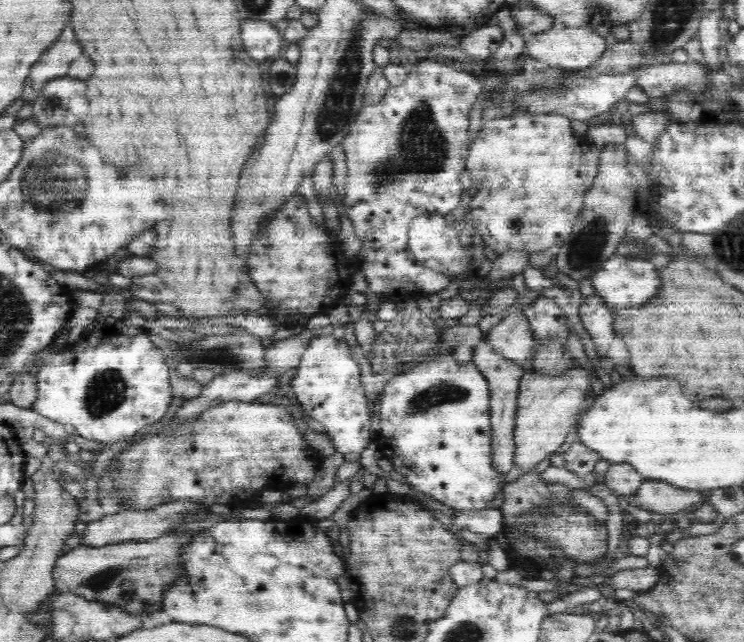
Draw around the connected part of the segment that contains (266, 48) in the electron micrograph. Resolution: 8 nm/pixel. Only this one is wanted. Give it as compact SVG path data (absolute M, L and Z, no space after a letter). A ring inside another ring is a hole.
M242 20L241 32L245 50L257 61L280 58L283 45L287 44L270 21Z

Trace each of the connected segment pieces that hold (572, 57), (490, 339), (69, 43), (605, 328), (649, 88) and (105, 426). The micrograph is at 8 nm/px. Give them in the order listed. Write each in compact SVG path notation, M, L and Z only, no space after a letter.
M549 28L544 32L537 33L526 39L526 57L535 57L544 64L558 65L559 68L580 71L591 67L600 60L600 57L607 51L606 40L603 32L594 29L584 28Z
M523 310L502 316L500 322L488 332L487 342L520 366L528 364L536 348L533 330Z
M66 28L62 32L62 36L58 38L58 42L54 46L50 46L48 52L44 52L40 56L40 60L32 66L20 100L17 101L17 108L40 94L43 86L49 80L66 76L68 66L72 64L70 60L76 60L78 56L82 56L82 48L76 40L76 34L72 32L72 28Z
M596 292L582 301L580 320L586 332L590 334L590 338L594 338L596 348L610 348L614 338L614 312Z
M688 58L685 63L652 64L638 68L636 86L652 98L663 97L665 93L673 93L682 89L690 89L692 93L705 93L709 79L707 67L697 60Z
M112 319L64 348L62 354L47 355L48 360L37 372L38 399L33 404L36 413L62 425L72 425L75 434L86 440L97 440L103 447L130 440L145 426L164 418L171 400L168 366L162 362L160 350L150 342L142 327L124 326L120 319Z

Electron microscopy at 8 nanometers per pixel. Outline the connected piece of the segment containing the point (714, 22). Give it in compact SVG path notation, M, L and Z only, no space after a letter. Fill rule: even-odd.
M716 9L710 14L704 13L700 26L698 27L701 51L706 64L712 68L721 68L724 60L719 51L721 33L719 32L719 21L723 18L722 10Z

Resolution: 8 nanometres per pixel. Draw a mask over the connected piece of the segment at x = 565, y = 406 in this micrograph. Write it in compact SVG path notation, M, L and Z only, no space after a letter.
M572 368L572 372L562 374L523 374L520 376L520 389L517 399L516 429L514 429L514 465L522 470L532 471L541 461L548 456L555 454L564 444L570 430L574 430L579 413L581 412L580 402L589 396L590 374L586 368Z

